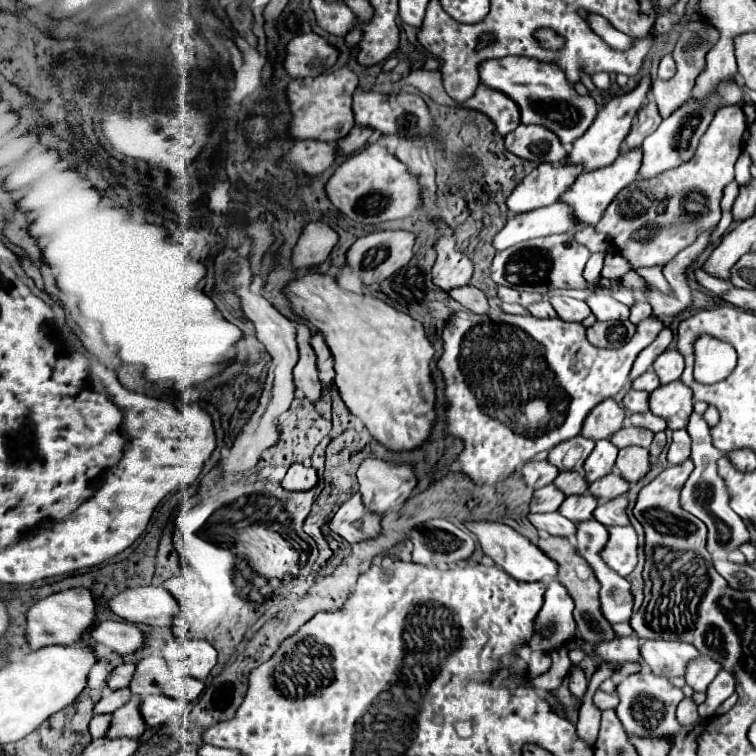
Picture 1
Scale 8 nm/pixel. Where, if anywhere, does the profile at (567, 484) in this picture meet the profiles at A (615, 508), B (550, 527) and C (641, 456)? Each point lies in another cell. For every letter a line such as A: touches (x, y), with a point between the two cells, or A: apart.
A: apart
B: apart
C: apart

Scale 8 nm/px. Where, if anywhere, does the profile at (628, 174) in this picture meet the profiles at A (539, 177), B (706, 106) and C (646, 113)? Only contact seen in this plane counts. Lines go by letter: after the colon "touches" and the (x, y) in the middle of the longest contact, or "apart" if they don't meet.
A: touches (571, 185)
B: touches (641, 161)
C: touches (633, 147)

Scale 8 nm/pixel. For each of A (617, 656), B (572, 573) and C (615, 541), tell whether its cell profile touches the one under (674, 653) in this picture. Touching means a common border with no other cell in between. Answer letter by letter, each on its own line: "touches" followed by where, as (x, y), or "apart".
A: touches (639, 649)
B: apart
C: apart

